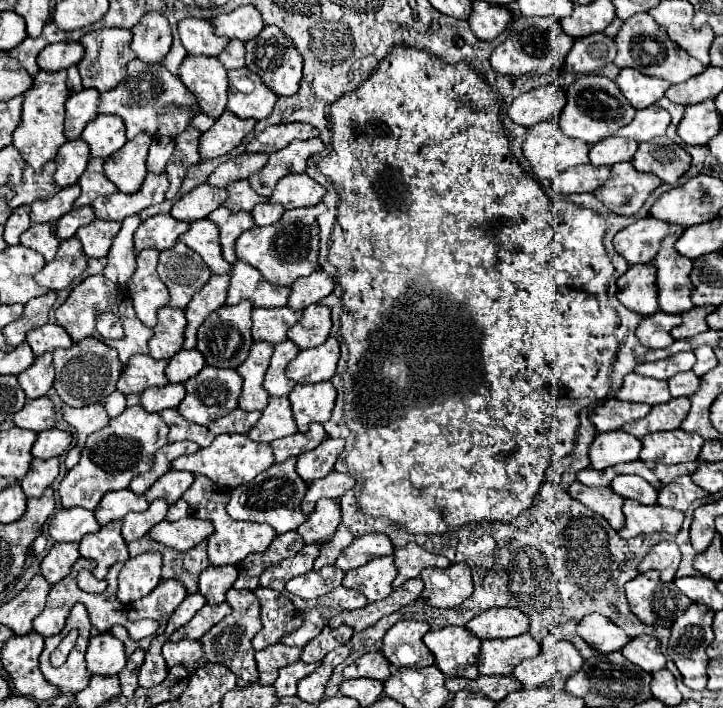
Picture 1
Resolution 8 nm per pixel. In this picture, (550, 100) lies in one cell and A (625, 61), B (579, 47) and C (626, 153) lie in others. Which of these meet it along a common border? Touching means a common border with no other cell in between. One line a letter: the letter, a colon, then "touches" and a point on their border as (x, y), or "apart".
A: apart
B: apart
C: apart

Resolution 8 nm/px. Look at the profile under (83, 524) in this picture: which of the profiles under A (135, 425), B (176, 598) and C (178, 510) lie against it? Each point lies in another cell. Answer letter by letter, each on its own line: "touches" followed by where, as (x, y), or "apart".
A: touches (80, 507)
B: apart
C: apart

